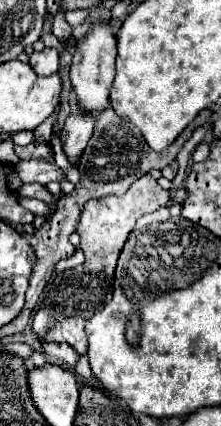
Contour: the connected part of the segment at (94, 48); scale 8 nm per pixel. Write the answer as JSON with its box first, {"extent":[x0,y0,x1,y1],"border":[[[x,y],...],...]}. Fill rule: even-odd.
{"extent":[71,24,115,114],"border":[[[97,24],[87,38],[77,42],[77,52],[71,64],[71,86],[77,94],[77,104],[85,114],[97,114],[109,108],[109,90],[115,76],[115,36],[109,24]]]}

